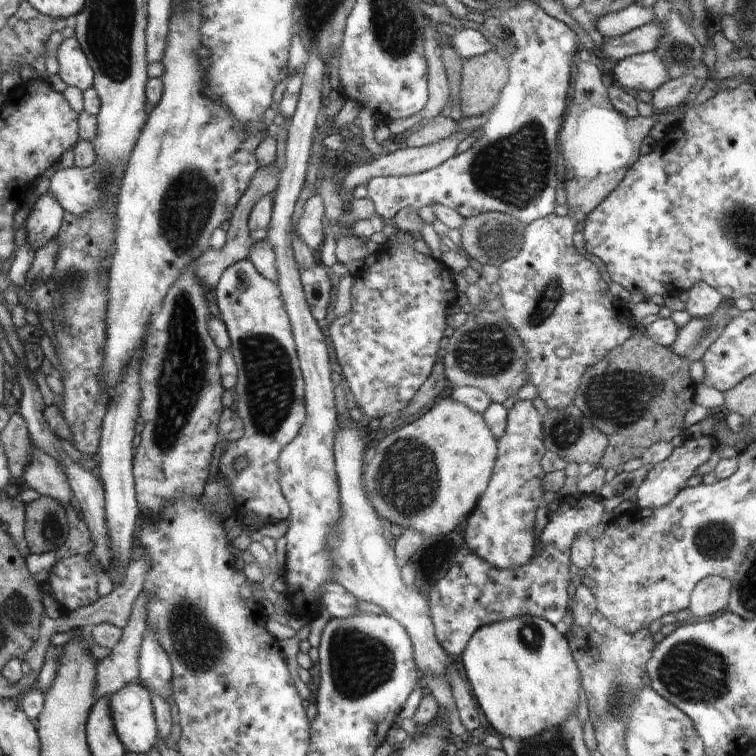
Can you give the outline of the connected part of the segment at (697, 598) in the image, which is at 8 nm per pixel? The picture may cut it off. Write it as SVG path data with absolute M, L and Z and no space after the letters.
M715 575L705 577L703 581L695 586L692 594L690 611L692 615L714 616L722 612L729 604L733 582Z

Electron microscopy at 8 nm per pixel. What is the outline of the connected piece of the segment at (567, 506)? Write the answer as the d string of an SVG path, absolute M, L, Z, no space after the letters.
M577 493L572 499L561 499L560 506L556 508L554 514L549 515L548 524L538 537L536 558L532 558L525 566L520 566L512 571L489 566L484 560L477 558L468 548L460 549L446 576L434 584L428 595L431 622L440 647L451 658L460 656L466 649L466 644L483 625L519 615L536 615L546 619L547 622L559 625L568 610L568 600L570 600L568 584L572 578L570 576L571 546L574 545L576 539L586 535L606 517L607 513L600 498L594 494Z

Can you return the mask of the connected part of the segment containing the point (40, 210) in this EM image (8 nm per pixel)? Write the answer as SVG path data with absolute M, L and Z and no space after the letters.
M51 190L44 193L29 215L26 227L27 244L39 251L52 240L56 240L64 226L66 214L67 210Z

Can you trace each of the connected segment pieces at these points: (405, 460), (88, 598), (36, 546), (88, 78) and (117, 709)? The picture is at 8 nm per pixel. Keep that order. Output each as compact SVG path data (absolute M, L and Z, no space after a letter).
M450 398L435 404L418 420L393 429L378 446L370 464L363 464L363 490L366 499L378 514L391 522L398 531L411 529L424 537L448 535L456 530L468 514L475 511L478 498L491 483L498 460L498 440L491 434L483 416Z
M93 552L89 553L89 555L79 554L66 557L55 564L55 567L50 571L48 580L63 614L90 606L101 599L98 586L100 586L102 571L104 571L104 568L100 564L100 558Z
M42 495L27 504L27 539L34 554L58 552L68 545L68 512L60 501Z
M75 36L70 39L66 39L59 48L57 58L60 64L59 75L62 77L64 82L68 84L69 87L77 87L82 91L86 91L95 87L96 72L86 55L86 52L82 49L79 39Z
M141 683L128 684L120 692L110 695L116 732L129 753L146 754L158 744L156 716L152 712L152 698L148 687Z

